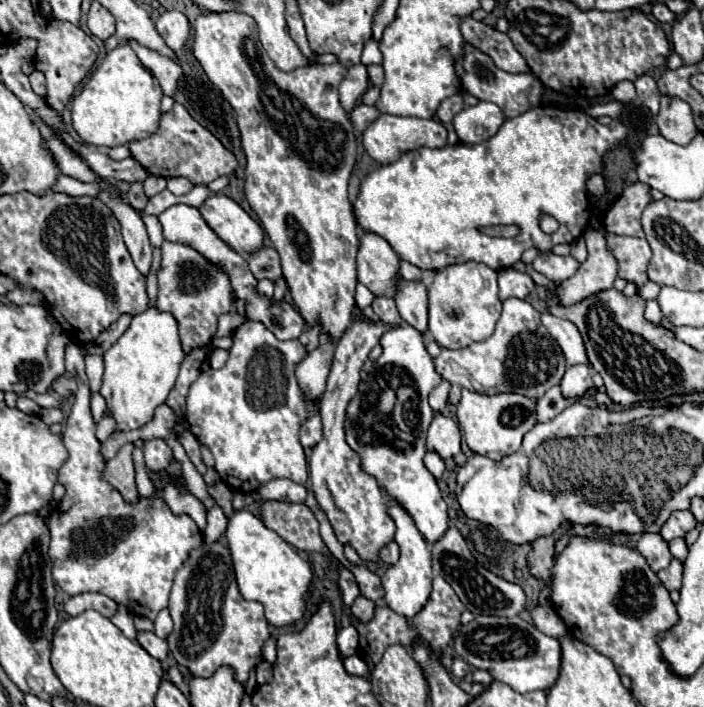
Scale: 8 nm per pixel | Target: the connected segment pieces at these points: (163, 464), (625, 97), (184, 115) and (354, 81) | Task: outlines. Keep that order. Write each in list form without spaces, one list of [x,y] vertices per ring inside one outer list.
[[[145,440],[143,444],[143,454],[145,454],[145,464],[151,470],[163,470],[169,466],[169,462],[173,460],[173,452],[171,448],[161,440]]]
[[[619,82],[619,84],[611,90],[611,94],[613,94],[617,100],[621,100],[621,102],[631,102],[631,100],[637,98],[637,92],[635,92],[635,88],[633,88],[631,82]]]
[[[175,104],[171,112],[161,116],[161,126],[155,134],[151,134],[145,140],[135,140],[129,144],[129,150],[133,158],[155,176],[173,178],[173,176],[185,176],[193,184],[209,184],[219,176],[227,176],[237,168],[235,156],[199,122],[191,118],[191,114],[181,106]]]
[[[363,64],[351,66],[347,76],[343,78],[343,82],[339,84],[339,100],[341,106],[351,112],[355,108],[355,104],[359,102],[359,98],[363,96],[363,92],[369,86],[369,78],[367,78],[367,68]]]

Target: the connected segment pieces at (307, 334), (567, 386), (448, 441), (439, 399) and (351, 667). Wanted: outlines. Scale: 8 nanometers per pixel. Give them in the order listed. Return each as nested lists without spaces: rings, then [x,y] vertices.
[[[319,324],[315,326],[305,326],[303,334],[299,336],[299,342],[303,342],[305,348],[317,348],[317,336],[319,336]]]
[[[575,364],[565,370],[565,376],[561,380],[563,396],[573,398],[581,396],[591,388],[591,368],[587,364]]]
[[[435,414],[427,434],[427,450],[439,454],[443,460],[449,460],[461,452],[459,442],[461,442],[461,432],[457,422],[443,414]]]
[[[443,380],[431,394],[429,394],[429,404],[435,412],[443,412],[447,408],[447,394],[449,394],[449,382]]]
[[[349,656],[349,658],[343,660],[343,664],[345,664],[345,670],[353,676],[363,676],[363,678],[369,676],[369,668],[359,656]]]

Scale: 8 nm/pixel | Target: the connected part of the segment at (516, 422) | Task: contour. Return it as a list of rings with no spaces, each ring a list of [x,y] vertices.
[[[463,390],[463,398],[457,404],[459,426],[463,428],[463,438],[467,446],[481,456],[491,460],[501,460],[521,448],[523,436],[537,424],[535,420],[535,402],[523,398],[521,394],[495,394],[485,396],[477,392]]]

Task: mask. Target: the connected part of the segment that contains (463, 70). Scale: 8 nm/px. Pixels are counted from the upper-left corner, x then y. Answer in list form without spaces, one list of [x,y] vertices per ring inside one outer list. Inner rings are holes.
[[[465,44],[465,56],[457,62],[455,66],[461,82],[463,82],[463,90],[471,96],[475,96],[477,100],[485,100],[485,102],[493,102],[497,104],[503,114],[507,118],[515,118],[519,114],[523,114],[525,110],[529,110],[535,102],[537,106],[541,104],[541,98],[543,98],[543,90],[545,86],[539,82],[539,78],[535,78],[531,72],[523,72],[523,74],[509,74],[505,70],[499,70],[491,58],[487,58],[487,54],[475,50],[471,44]],[[531,88],[531,102],[527,98],[527,92]]]

